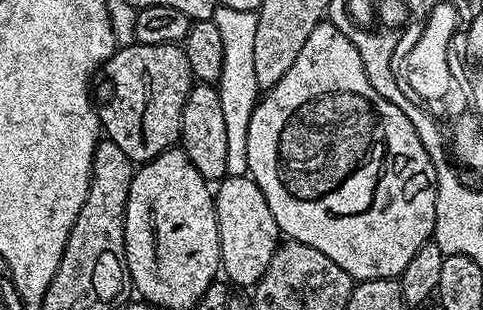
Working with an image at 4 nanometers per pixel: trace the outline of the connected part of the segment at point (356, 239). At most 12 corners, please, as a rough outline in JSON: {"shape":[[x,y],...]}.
{"shape":[[333,24],[256,101],[248,175],[353,281],[432,240],[436,171]]}

